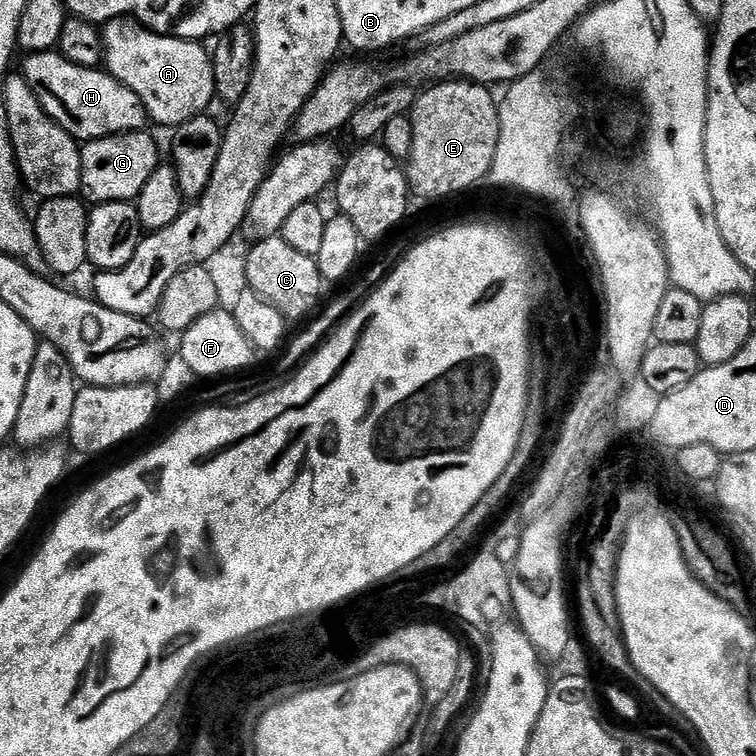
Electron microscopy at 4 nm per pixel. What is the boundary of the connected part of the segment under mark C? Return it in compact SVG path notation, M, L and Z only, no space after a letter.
M277 234L257 240L247 249L246 274L248 286L256 291L263 300L268 300L289 321L300 320L307 312L317 311L316 303L320 300L320 291L326 287L326 281L316 265L315 256L307 256L294 250L283 235Z

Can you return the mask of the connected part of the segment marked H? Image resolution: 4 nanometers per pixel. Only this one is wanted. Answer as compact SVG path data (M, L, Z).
M56 50L33 52L23 58L22 75L30 90L34 90L42 110L46 110L48 117L60 124L62 130L75 136L77 141L101 140L125 132L139 132L149 123L148 112L138 94L115 80L111 72L99 67L84 68L80 64L73 64Z

